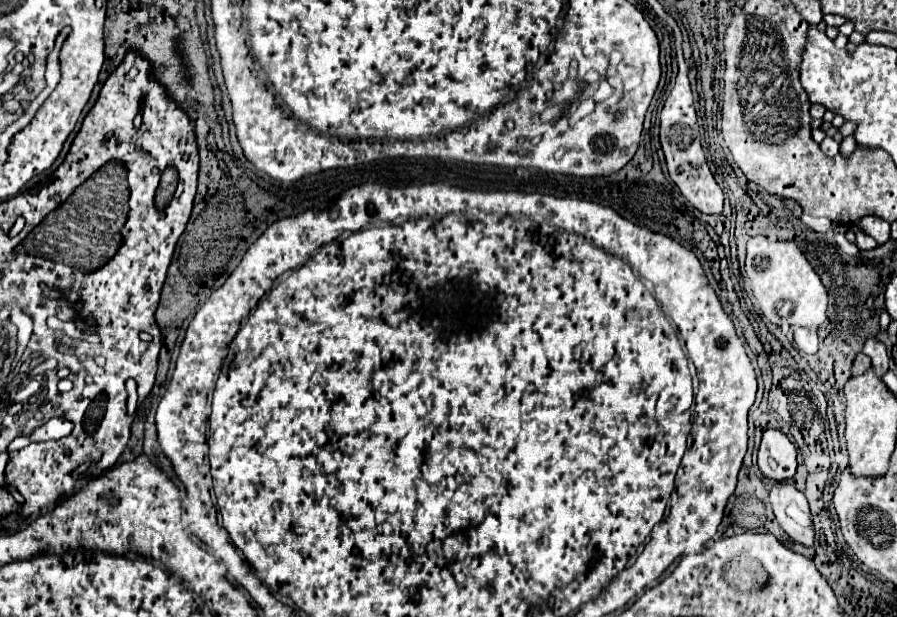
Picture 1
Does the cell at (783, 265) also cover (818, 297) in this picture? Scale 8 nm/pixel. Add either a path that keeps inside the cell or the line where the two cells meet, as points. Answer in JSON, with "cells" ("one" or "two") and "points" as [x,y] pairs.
{"cells":"one","points":[[798,279]]}

